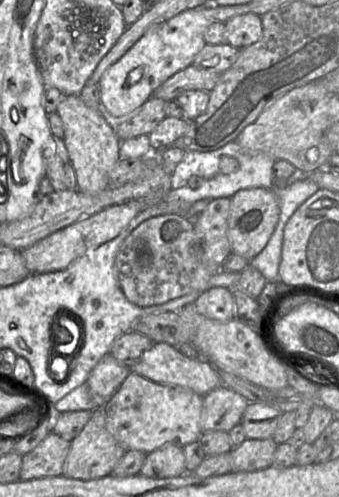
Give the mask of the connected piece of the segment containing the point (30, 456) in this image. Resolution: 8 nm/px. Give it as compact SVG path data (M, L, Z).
M50 432L36 448L23 456L20 480L61 476L69 449L70 442Z

